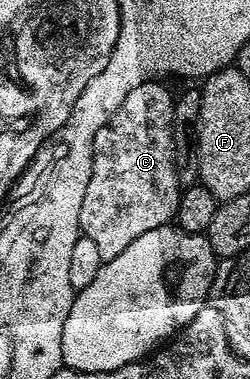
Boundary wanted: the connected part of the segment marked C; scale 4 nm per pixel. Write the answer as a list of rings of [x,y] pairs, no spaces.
[[[160,81],[139,84],[127,92],[123,104],[95,136],[91,180],[87,180],[87,196],[79,208],[79,224],[82,235],[99,247],[102,262],[119,256],[143,232],[174,221],[183,189],[177,182],[173,149],[174,101]]]

